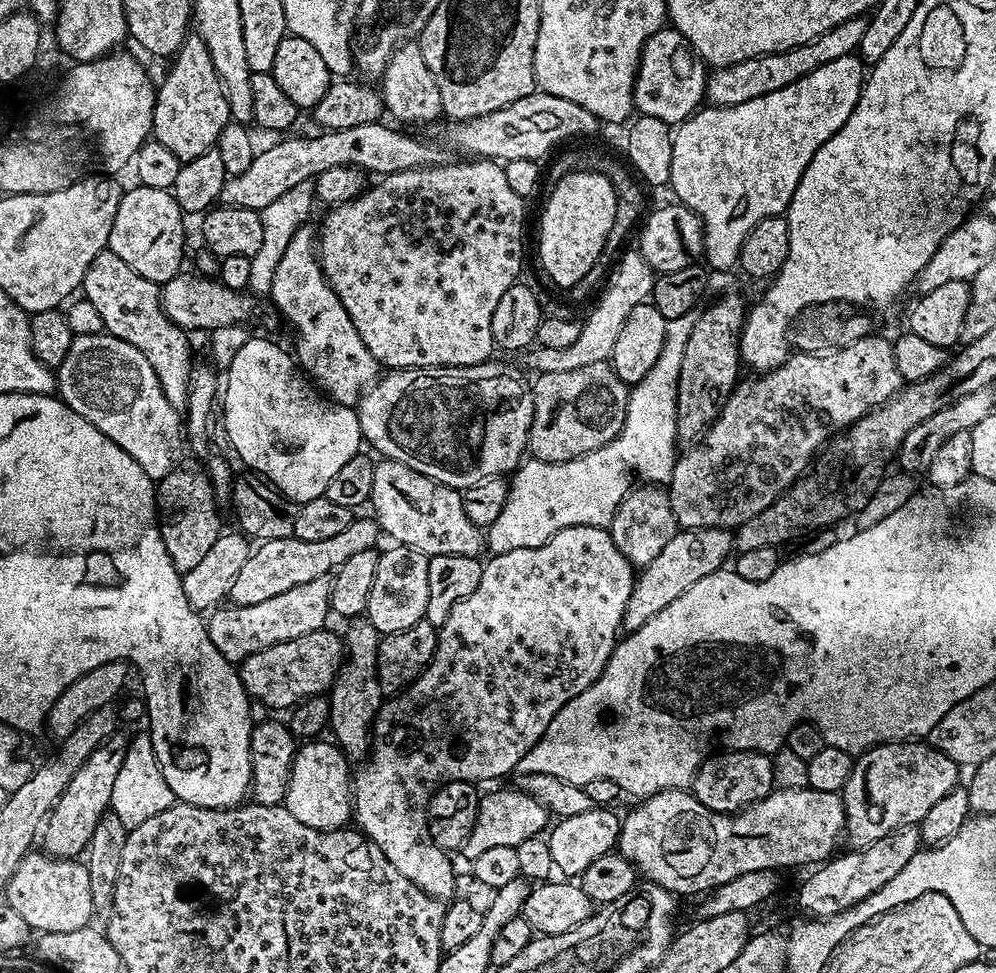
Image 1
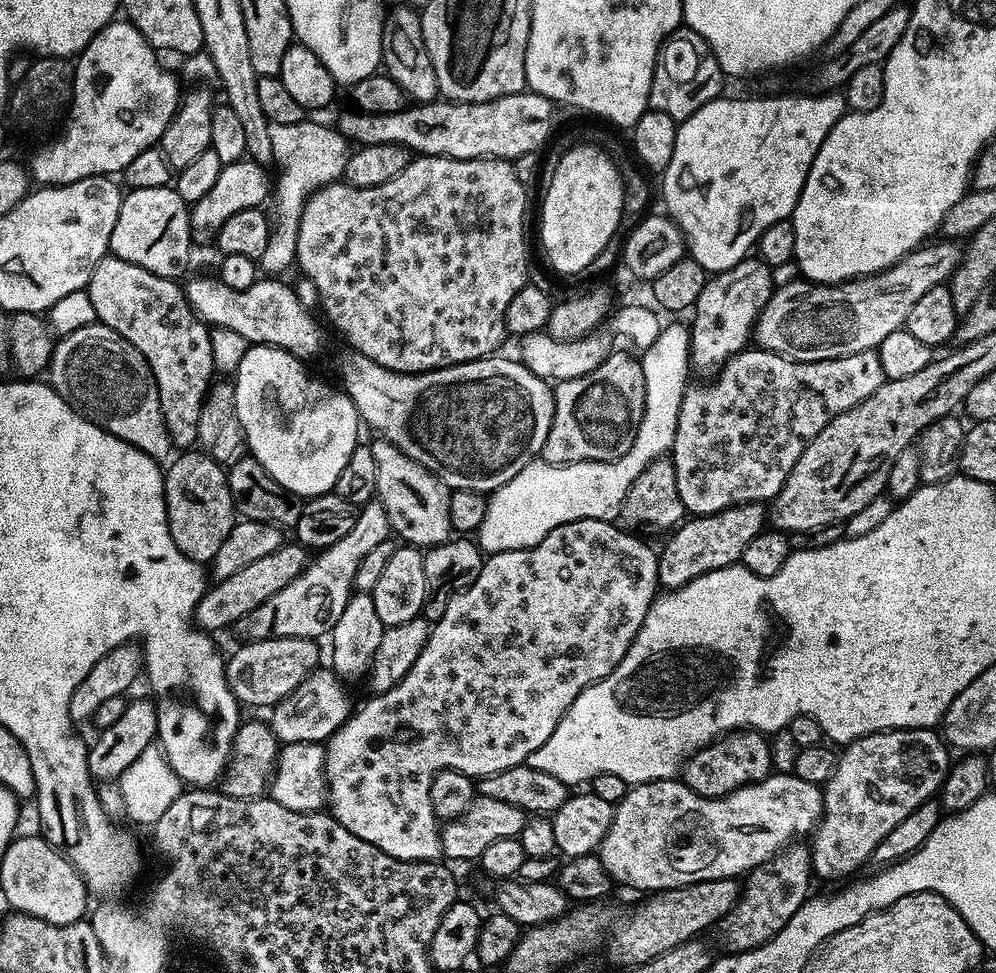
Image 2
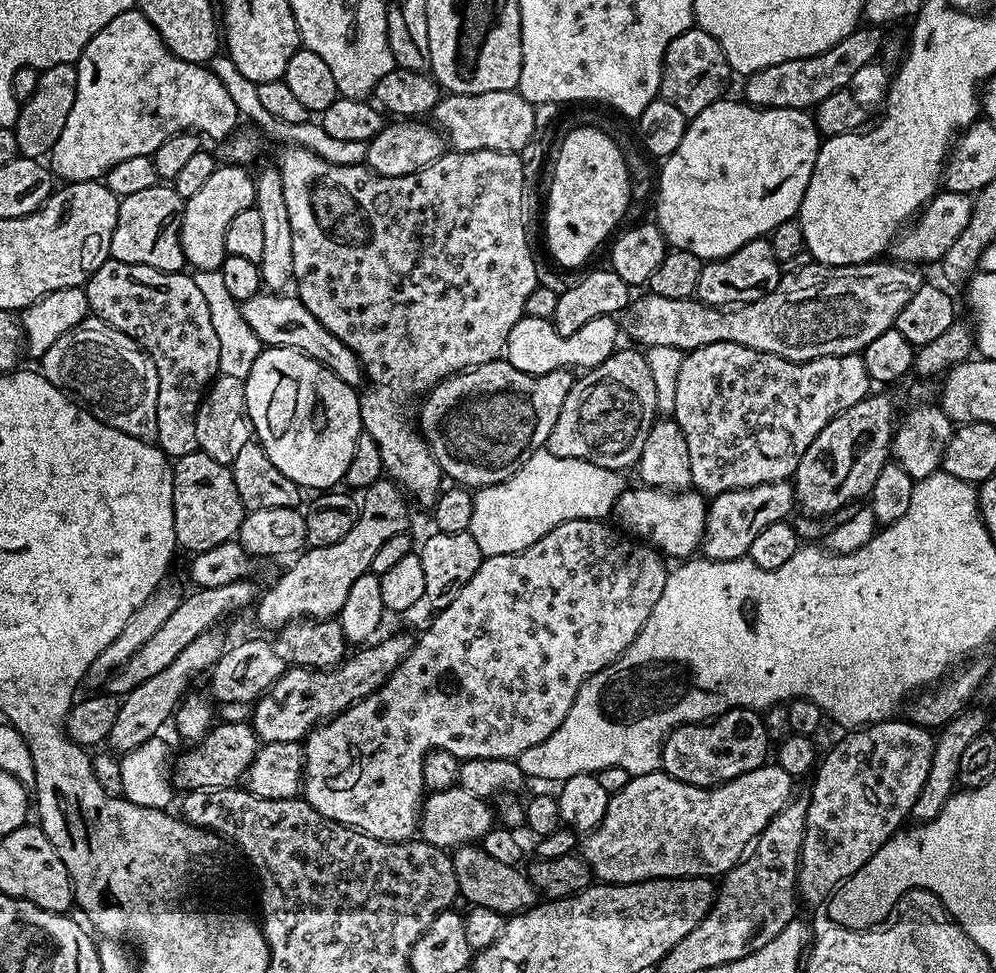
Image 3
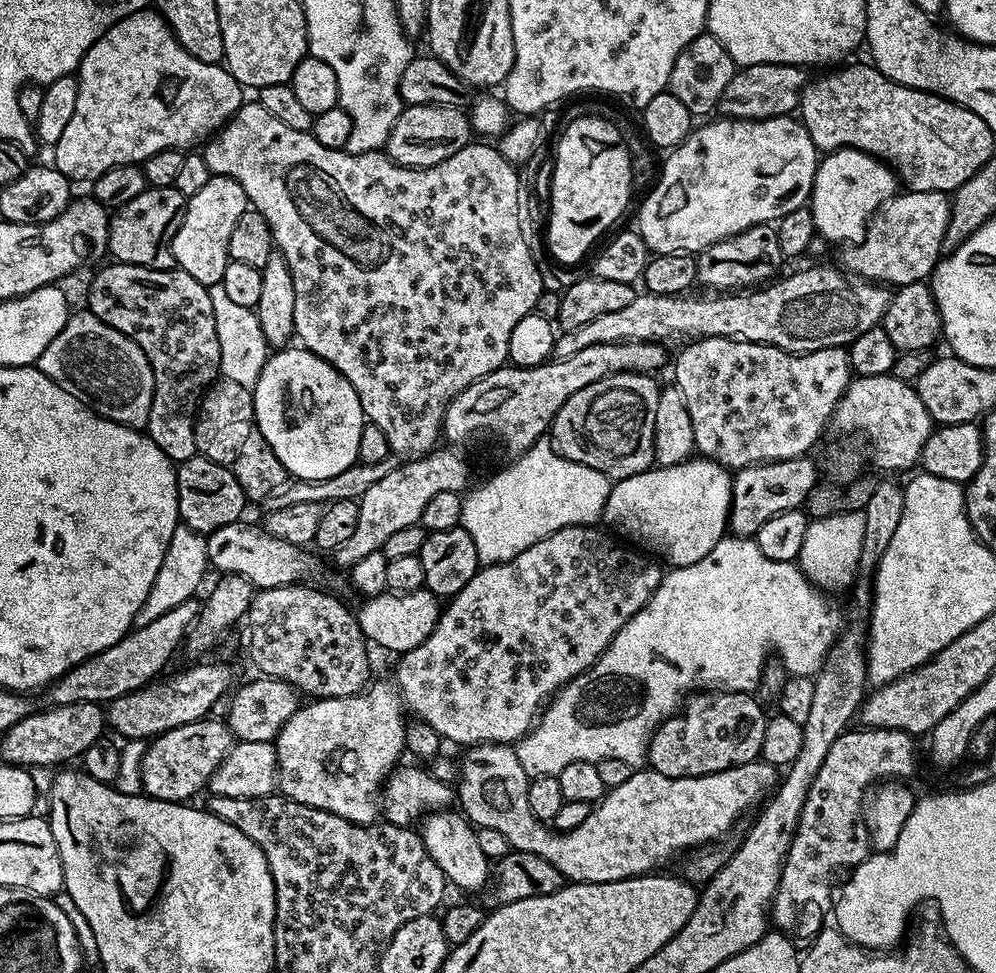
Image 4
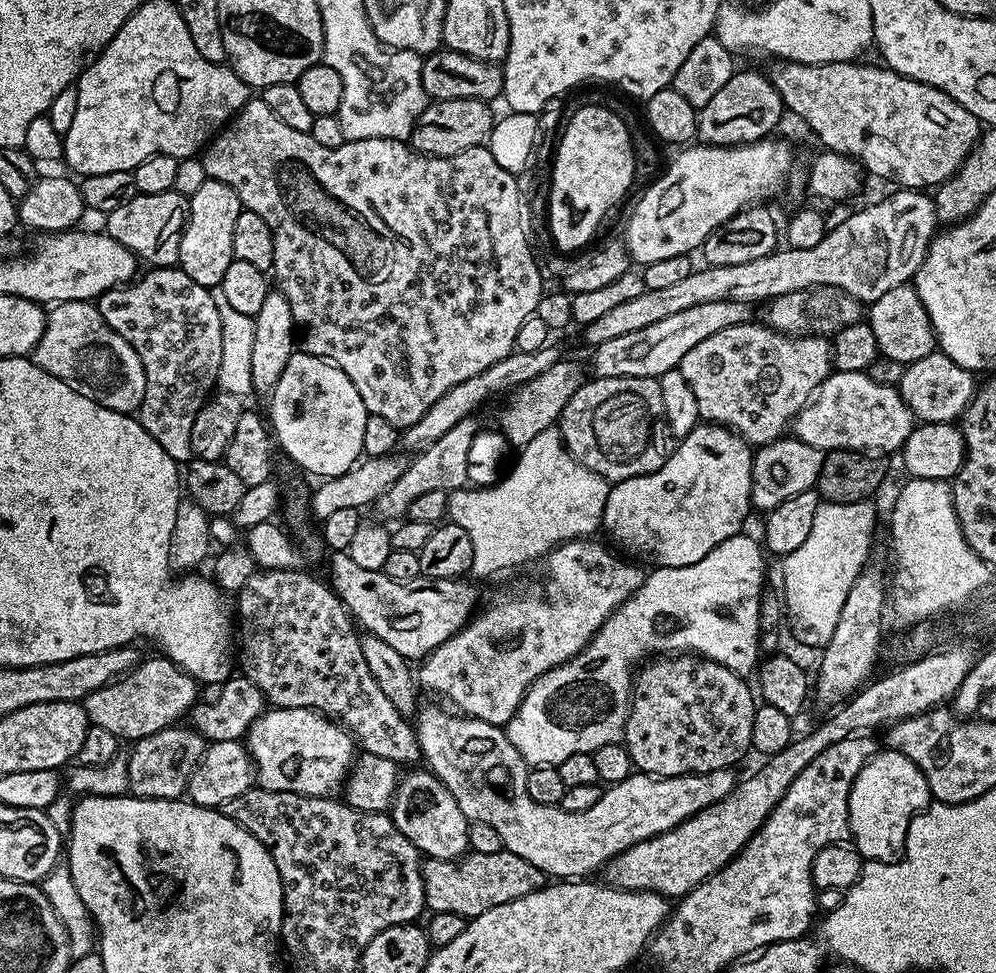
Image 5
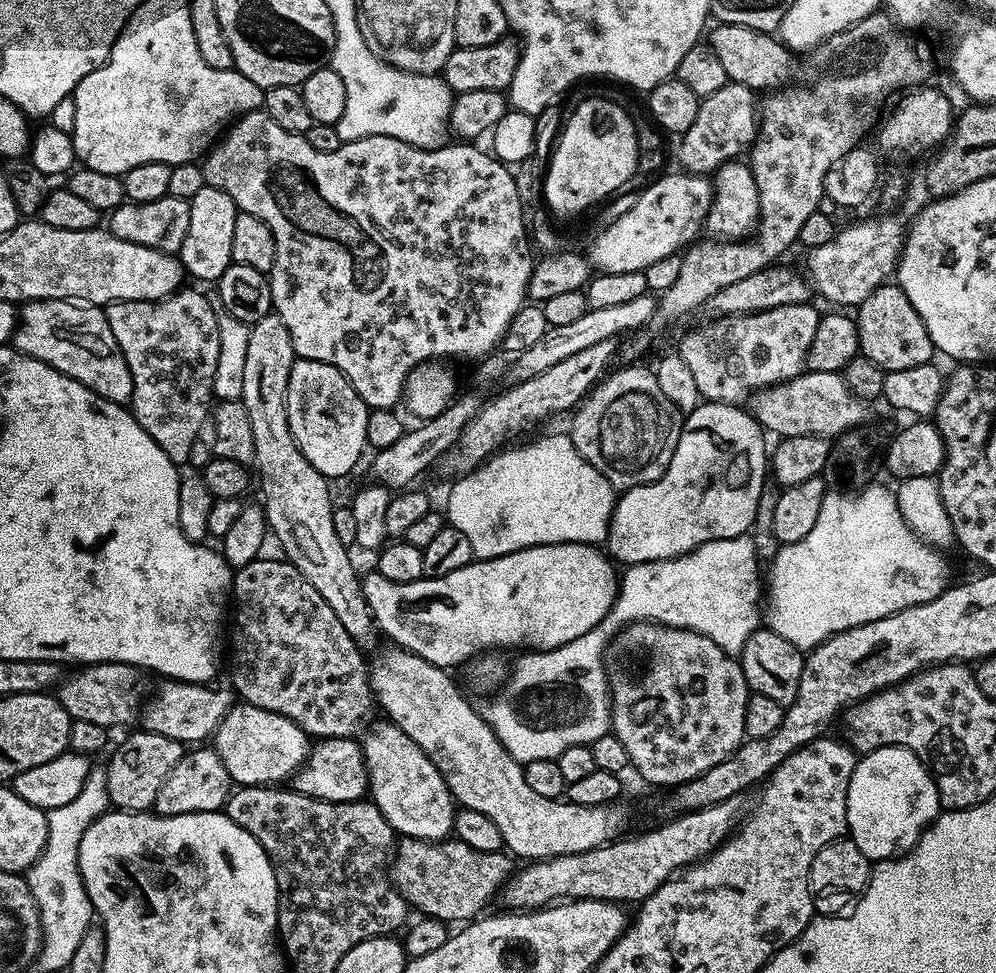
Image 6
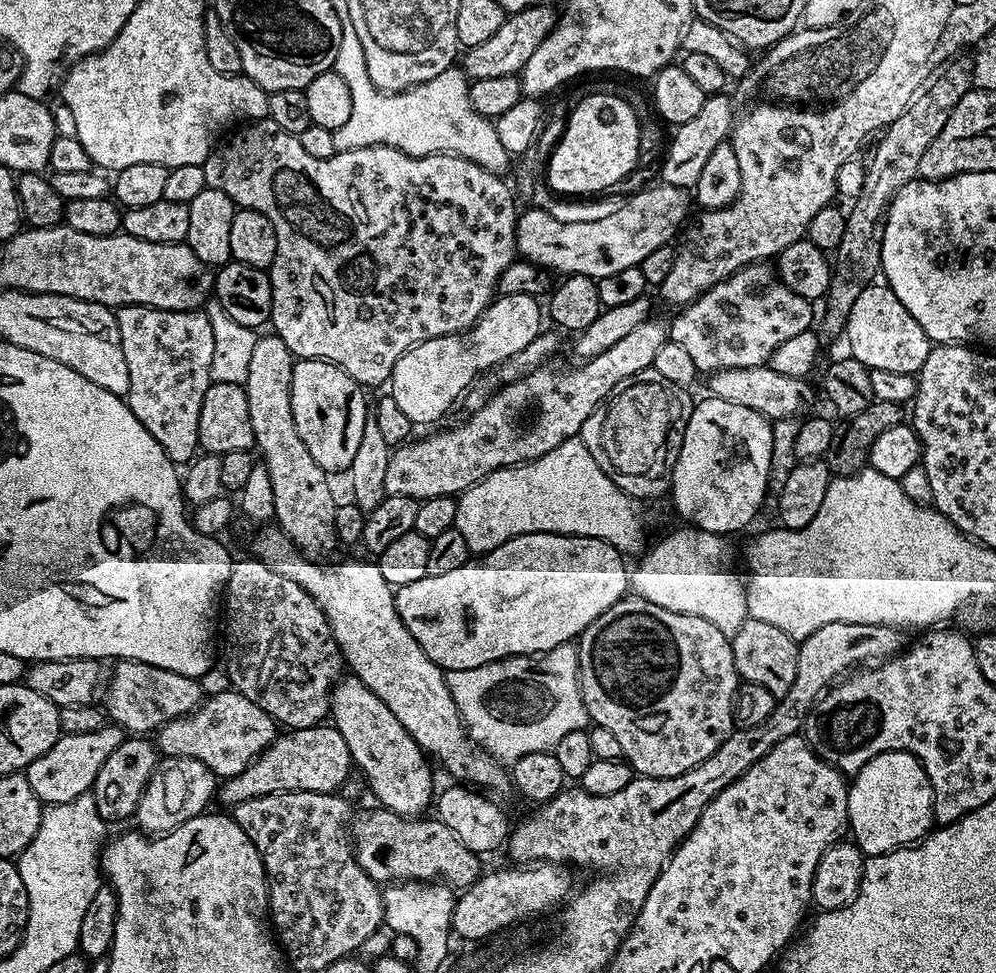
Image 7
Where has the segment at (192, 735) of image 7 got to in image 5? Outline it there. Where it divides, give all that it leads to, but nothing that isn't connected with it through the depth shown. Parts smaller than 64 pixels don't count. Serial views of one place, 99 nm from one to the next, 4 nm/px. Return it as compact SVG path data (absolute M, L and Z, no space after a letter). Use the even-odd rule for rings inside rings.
M269 707L250 726L246 737L257 785L271 792L331 797L354 763L354 741L337 721L312 708Z

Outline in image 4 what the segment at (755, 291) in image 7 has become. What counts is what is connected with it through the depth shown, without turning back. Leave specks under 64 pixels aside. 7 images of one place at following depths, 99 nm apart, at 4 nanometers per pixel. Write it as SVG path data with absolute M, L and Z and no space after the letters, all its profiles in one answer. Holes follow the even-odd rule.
M704 338L685 343L681 348L684 349L676 360L680 377L674 384L682 398L686 398L686 410L690 410L690 422L694 422L696 452L701 457L717 460L729 470L808 456L816 439L829 427L838 402L854 378L847 347L787 352L758 342Z

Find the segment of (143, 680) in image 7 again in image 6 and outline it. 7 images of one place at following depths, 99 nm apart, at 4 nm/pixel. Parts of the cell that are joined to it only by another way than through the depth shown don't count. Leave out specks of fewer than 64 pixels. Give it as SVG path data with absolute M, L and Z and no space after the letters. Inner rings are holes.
M165 679L161 684L164 685L157 690L156 697L143 705L143 731L166 734L166 738L174 738L185 746L199 745L207 741L204 740L207 736L208 739L215 737L222 718L226 718L234 703L233 693L227 687L212 690L207 683L188 684L185 680L170 679Z

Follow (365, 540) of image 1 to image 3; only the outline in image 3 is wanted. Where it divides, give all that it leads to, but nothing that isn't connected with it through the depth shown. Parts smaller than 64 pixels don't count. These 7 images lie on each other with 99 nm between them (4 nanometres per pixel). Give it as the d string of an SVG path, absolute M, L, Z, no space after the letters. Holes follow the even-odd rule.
M245 578L226 582L226 586L214 586L213 589L197 587L189 596L185 595L181 599L178 610L174 610L174 614L170 614L170 618L166 618L166 622L160 627L158 634L154 634L154 638L150 638L150 642L146 642L146 646L142 646L142 650L138 650L138 654L131 656L123 666L108 677L107 691L111 695L123 698L127 692L134 690L134 686L142 686L142 682L146 682L146 678L154 678L154 674L162 674L162 670L166 670L166 666L170 666L170 662L174 662L174 658L178 658L178 654L182 654L182 650L186 650L186 646L190 646L190 642L194 642L194 638L198 638L198 634L213 631L219 620L224 620L227 616L242 611L248 603L251 605L257 599L258 591L256 592L252 582L251 579Z

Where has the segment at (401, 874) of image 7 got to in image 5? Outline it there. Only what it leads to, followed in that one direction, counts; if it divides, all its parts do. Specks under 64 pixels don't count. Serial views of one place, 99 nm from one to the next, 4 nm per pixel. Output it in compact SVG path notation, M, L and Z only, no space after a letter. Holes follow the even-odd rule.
M469 851L458 860L425 859L422 864L424 879L424 903L429 913L445 912L462 914L471 918L502 906L502 902L514 902L534 894L534 890L545 887L546 877L534 862L518 858L518 854L502 851L498 854L478 854Z

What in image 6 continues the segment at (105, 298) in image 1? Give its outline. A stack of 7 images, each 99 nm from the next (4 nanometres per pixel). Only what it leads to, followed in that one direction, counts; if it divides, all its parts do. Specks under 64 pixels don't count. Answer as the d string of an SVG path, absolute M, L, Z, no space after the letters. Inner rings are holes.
M181 287L179 292L173 292L172 295L161 300L119 300L107 305L103 309L110 330L114 330L114 338L118 342L118 346L126 358L126 366L130 370L130 378L132 379L130 411L132 417L140 423L142 430L146 430L146 434L150 434L150 438L154 438L154 442L158 442L158 446L162 446L162 450L166 450L166 458L173 460L177 466L184 466L184 464L187 465L189 463L190 449L194 447L194 442L198 438L202 426L209 419L210 409L214 404L212 387L214 386L214 374L218 365L219 350L218 318L215 311L210 308L210 304L204 297L203 291L197 290L195 292L194 289L188 287Z

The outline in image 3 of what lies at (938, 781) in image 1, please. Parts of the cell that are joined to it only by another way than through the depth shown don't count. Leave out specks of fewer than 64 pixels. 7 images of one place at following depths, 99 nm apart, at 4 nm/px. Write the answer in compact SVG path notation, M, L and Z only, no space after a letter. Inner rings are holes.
M893 718L877 724L869 724L849 731L829 750L823 753L815 769L816 781L808 796L806 810L806 834L802 838L800 869L796 879L798 896L808 904L820 904L829 899L832 893L849 880L876 851L901 831L902 825L912 815L912 807L926 786L930 774L930 762L934 758L936 745L933 733L927 727L913 724L908 718Z

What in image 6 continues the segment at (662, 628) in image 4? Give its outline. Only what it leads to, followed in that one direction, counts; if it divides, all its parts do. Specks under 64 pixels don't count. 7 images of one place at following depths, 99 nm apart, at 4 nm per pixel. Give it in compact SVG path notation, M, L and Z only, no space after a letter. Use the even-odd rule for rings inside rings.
M748 534L736 536L733 540L711 540L702 546L698 546L694 551L687 552L685 556L675 556L672 560L655 560L654 562L634 564L625 567L618 580L618 595L612 604L612 609L604 615L604 621L598 626L594 626L586 634L582 634L582 638L574 638L574 642L566 642L566 646L558 646L557 648L547 650L532 650L524 654L528 656L522 657L513 668L511 665L510 675L503 681L503 684L505 683L504 689L502 689L485 708L482 708L484 721L494 730L494 734L500 739L502 746L506 746L508 753L520 761L521 765L534 762L538 758L554 760L562 754L562 750L566 750L570 746L578 746L579 744L591 746L598 738L609 735L612 727L612 701L608 694L608 675L604 672L604 654L608 651L608 643L612 641L613 636L615 636L625 624L634 624L637 620L651 620L658 624L665 624L671 628L685 628L691 632L700 632L703 636L711 638L723 652L739 654L744 648L746 638L750 638L750 634L755 632L762 624L762 608L760 612L762 572L760 576L760 569L762 569L762 564L756 559L754 542L752 541L751 535Z

